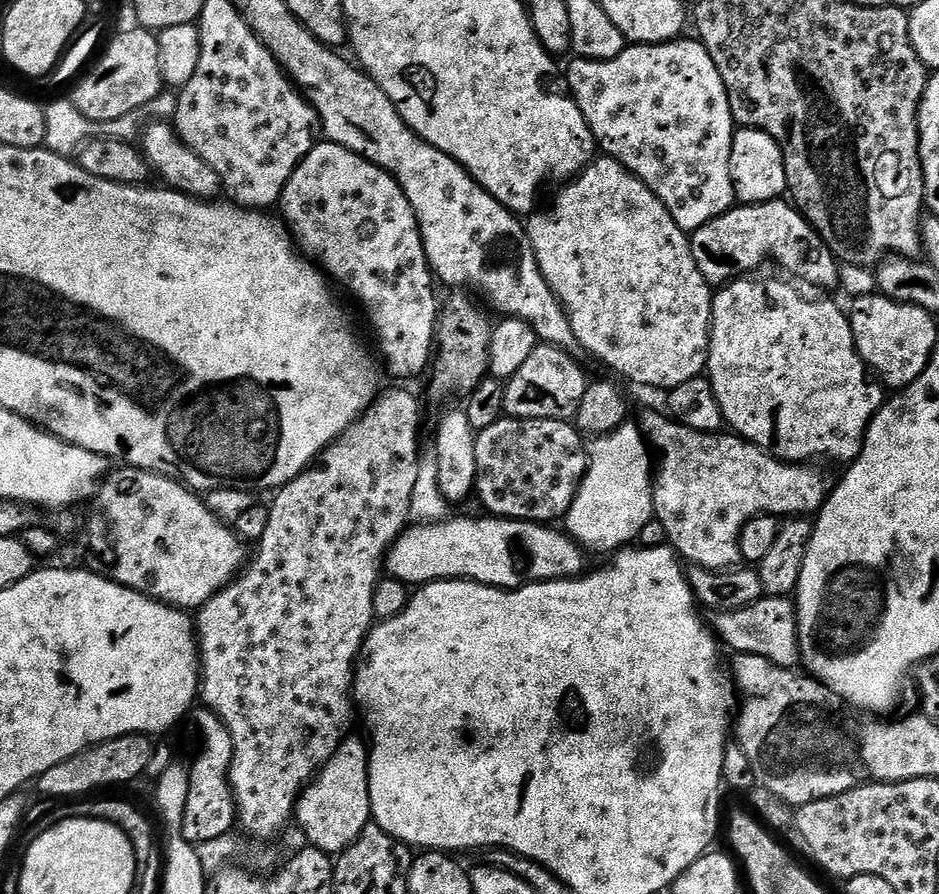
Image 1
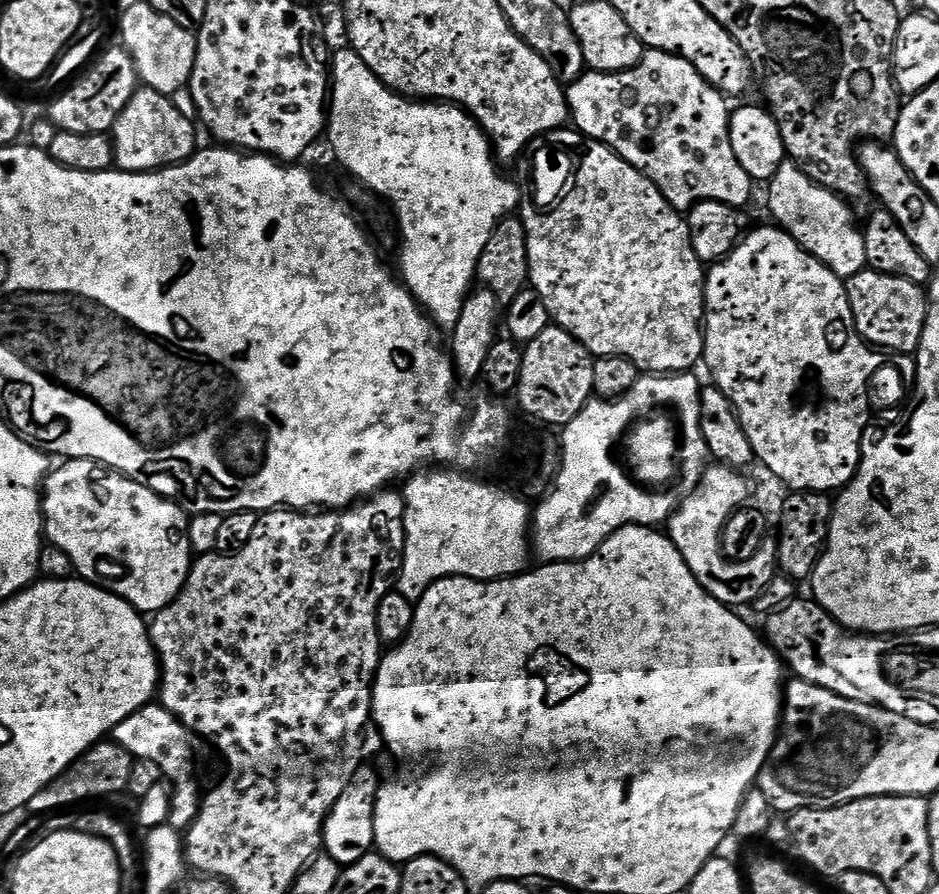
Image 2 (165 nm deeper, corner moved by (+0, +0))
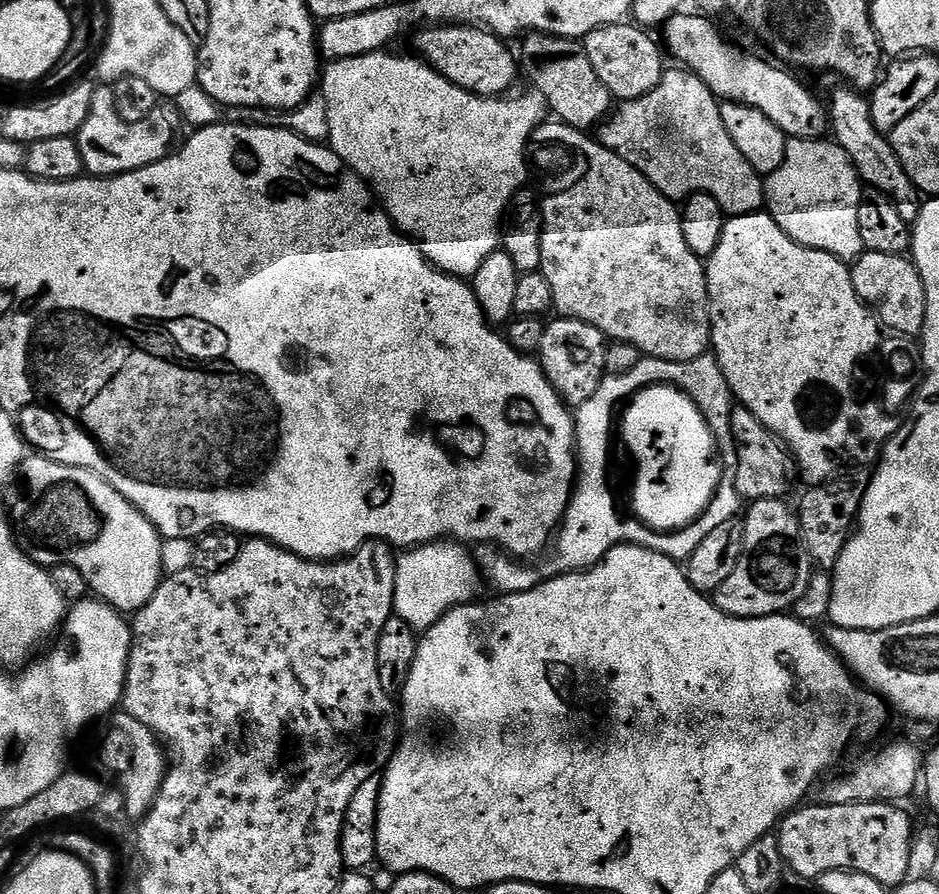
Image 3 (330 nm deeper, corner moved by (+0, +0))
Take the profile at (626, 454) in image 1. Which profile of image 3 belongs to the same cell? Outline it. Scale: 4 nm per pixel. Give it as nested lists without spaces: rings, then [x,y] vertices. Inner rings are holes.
[[[705,354],[687,360],[679,364],[669,360],[653,360],[642,358],[630,374],[618,374],[617,376],[605,375],[604,381],[594,390],[594,394],[586,403],[579,405],[575,409],[574,419],[576,422],[576,450],[578,453],[578,479],[574,485],[574,493],[571,503],[564,515],[564,521],[560,523],[558,535],[554,540],[556,553],[549,558],[545,564],[532,564],[536,562],[525,562],[517,558],[510,552],[495,544],[475,545],[474,555],[476,564],[480,567],[483,579],[488,580],[497,589],[497,593],[509,596],[515,592],[525,592],[534,586],[538,586],[544,580],[551,580],[553,576],[563,576],[565,572],[582,572],[594,567],[598,561],[605,556],[612,548],[619,544],[637,544],[643,548],[649,548],[655,552],[666,554],[677,562],[687,561],[692,555],[692,551],[722,522],[736,520],[742,498],[736,489],[736,470],[731,463],[728,464],[720,457],[720,444],[717,443],[720,436],[727,437],[730,429],[728,423],[732,417],[734,407],[734,397],[728,388],[726,378],[722,374],[715,355]],[[644,392],[676,392],[676,396],[682,396],[692,404],[696,416],[700,416],[700,424],[704,424],[705,430],[709,433],[708,440],[712,445],[708,451],[708,465],[712,471],[712,493],[708,495],[708,500],[704,500],[704,508],[696,512],[684,524],[672,524],[668,528],[660,528],[660,524],[652,524],[652,520],[644,520],[644,515],[640,512],[636,504],[636,488],[640,485],[640,459],[636,457],[636,452],[632,452],[632,444],[628,444],[628,412],[636,408],[636,400],[644,396]]]

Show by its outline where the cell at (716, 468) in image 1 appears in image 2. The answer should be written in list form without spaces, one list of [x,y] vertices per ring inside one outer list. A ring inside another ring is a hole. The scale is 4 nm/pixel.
[[[723,466],[705,468],[700,485],[685,495],[680,507],[672,513],[671,520],[666,524],[667,536],[674,542],[678,554],[682,554],[699,585],[716,601],[731,608],[742,608],[744,604],[755,603],[779,569],[777,546],[770,538],[765,540],[758,553],[746,562],[735,563],[724,557],[720,545],[724,527],[738,509],[745,507],[744,495],[747,497],[750,492],[750,480],[744,475],[743,471]]]

